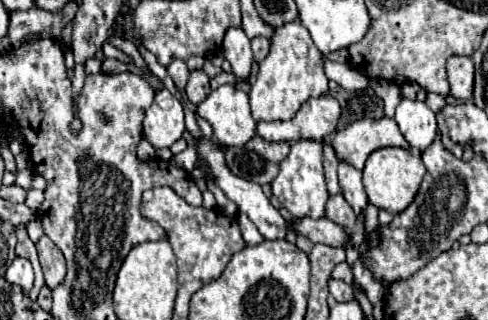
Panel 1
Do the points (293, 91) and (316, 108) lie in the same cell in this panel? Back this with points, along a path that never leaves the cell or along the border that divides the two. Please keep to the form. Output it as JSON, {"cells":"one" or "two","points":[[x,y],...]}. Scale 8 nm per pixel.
{"cells":"two","points":[[257,122],[287,121],[288,119],[291,119],[300,110],[300,107],[306,101],[308,101],[308,99],[321,97],[322,95],[328,94]]}

